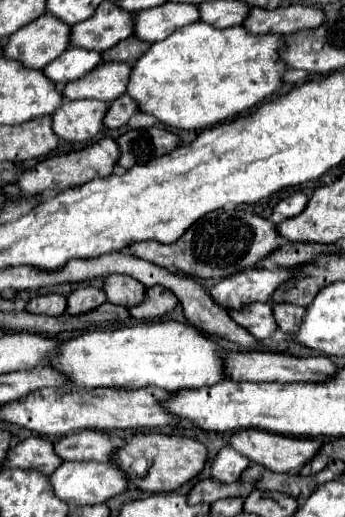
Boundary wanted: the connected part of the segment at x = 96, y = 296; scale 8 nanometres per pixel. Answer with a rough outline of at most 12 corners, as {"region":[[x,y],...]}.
{"region":[[80,287],[68,297],[68,313],[80,315],[106,303],[106,293]]}

